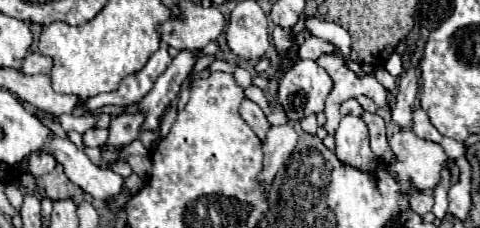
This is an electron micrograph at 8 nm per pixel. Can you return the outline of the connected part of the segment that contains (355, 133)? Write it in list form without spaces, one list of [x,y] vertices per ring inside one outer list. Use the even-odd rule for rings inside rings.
[[[351,115],[343,117],[335,133],[335,141],[337,141],[335,153],[341,163],[357,169],[371,169],[371,165],[375,165],[377,157],[369,147],[367,125],[361,117]]]

